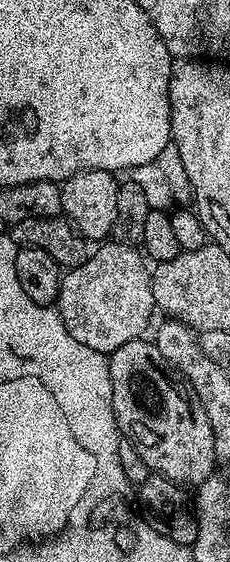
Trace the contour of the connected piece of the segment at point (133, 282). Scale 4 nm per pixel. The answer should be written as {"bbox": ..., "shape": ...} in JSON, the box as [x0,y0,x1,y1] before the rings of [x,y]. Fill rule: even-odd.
{"bbox":[57,241,157,353],"shape":[[[107,241],[96,247],[84,263],[70,268],[60,278],[57,310],[67,332],[81,345],[110,353],[140,338],[157,308],[144,256],[129,243]]]}

